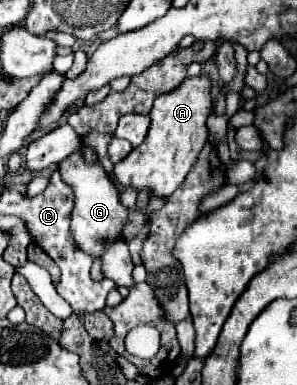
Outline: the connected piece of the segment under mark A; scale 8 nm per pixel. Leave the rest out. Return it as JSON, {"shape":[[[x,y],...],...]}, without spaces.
{"shape":[[[197,75],[187,77],[177,89],[163,93],[155,99],[151,109],[151,127],[141,147],[135,147],[125,161],[115,165],[115,183],[121,187],[145,189],[157,197],[169,197],[187,177],[189,169],[197,161],[199,151],[207,143],[207,117],[211,115],[211,77]]]}

